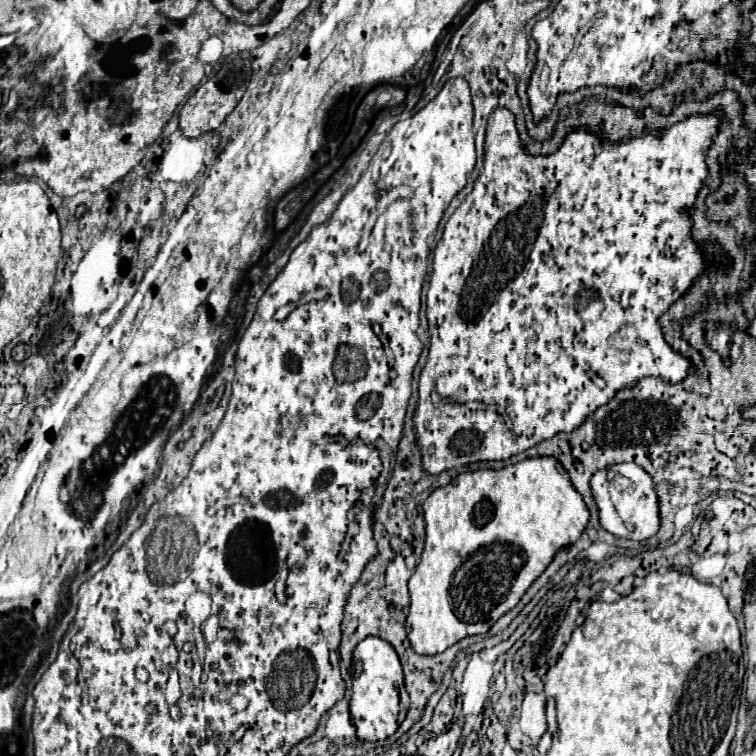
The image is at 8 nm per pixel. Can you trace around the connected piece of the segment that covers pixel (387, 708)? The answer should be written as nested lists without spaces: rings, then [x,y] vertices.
[[[367,636],[363,642],[357,644],[353,660],[355,664],[357,662],[363,664],[361,674],[353,678],[353,698],[349,704],[353,724],[357,726],[357,736],[361,740],[371,740],[371,742],[385,740],[387,736],[395,734],[411,704],[403,682],[403,668],[399,666],[399,656],[395,648],[383,638]]]

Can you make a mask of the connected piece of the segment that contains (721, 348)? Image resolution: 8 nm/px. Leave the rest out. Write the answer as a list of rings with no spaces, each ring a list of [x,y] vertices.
[[[715,328],[715,330],[709,330],[707,332],[707,340],[711,344],[713,350],[717,350],[725,360],[727,360],[727,348],[729,348],[729,330],[727,328]]]

